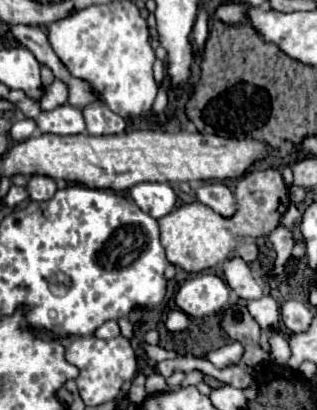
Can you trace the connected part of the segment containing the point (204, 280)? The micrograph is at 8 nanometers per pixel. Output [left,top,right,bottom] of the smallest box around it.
[176,274,230,318]

